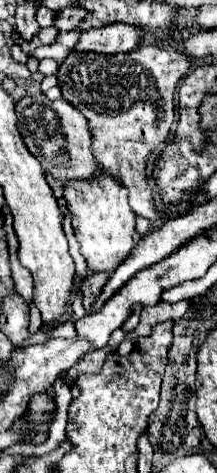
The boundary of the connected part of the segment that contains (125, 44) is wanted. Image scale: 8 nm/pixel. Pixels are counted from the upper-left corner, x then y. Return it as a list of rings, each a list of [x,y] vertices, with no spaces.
[[[110,25],[102,29],[90,29],[90,33],[82,33],[78,43],[70,51],[116,55],[136,49],[140,39],[142,33],[138,33],[138,29],[130,29],[130,25]]]

